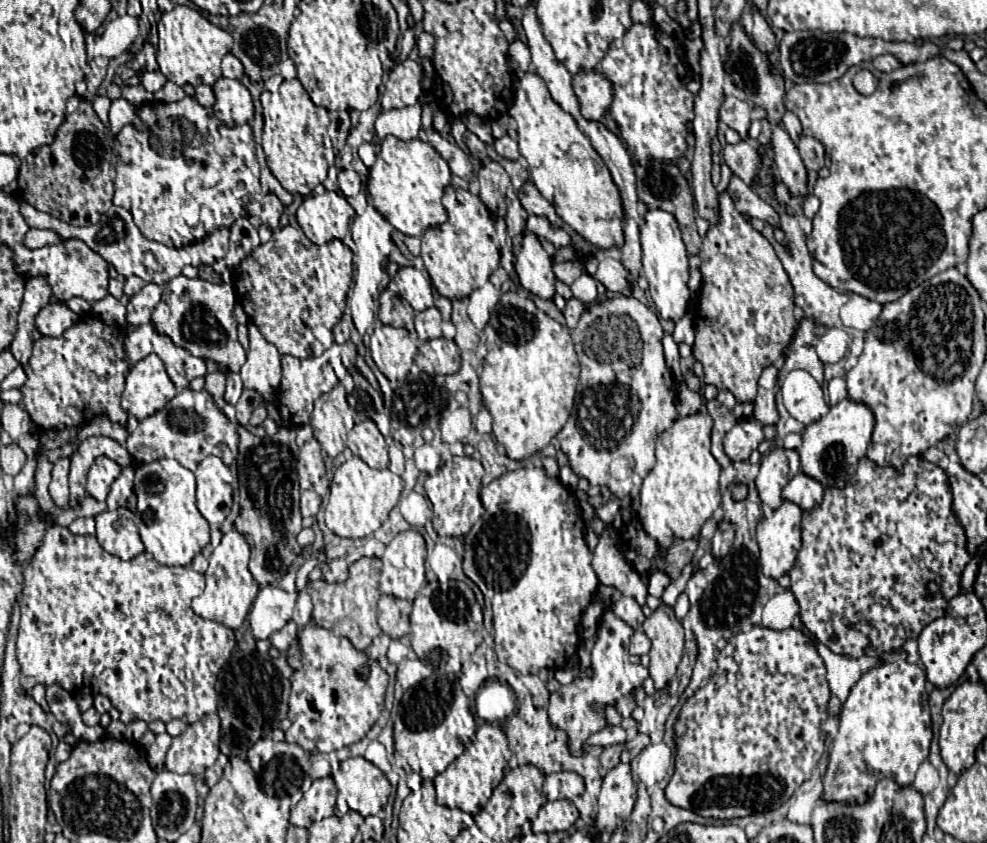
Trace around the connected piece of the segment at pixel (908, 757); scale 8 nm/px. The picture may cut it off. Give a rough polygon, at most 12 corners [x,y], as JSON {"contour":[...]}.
{"contour":[[904,651],[842,705],[822,799],[860,805],[928,759],[926,673]]}

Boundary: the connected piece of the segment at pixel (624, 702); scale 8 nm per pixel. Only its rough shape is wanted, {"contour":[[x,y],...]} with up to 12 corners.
{"contour":[[638,689],[630,697],[622,697],[616,701],[616,711],[622,717],[630,717]]}

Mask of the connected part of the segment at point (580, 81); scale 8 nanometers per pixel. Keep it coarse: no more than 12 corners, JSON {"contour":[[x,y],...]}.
{"contour":[[582,69],[572,79],[582,115],[598,121],[614,87],[602,73]]}

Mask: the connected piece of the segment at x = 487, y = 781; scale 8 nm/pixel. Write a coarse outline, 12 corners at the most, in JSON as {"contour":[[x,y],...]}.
{"contour":[[468,741],[434,777],[438,805],[478,813],[510,751]]}

